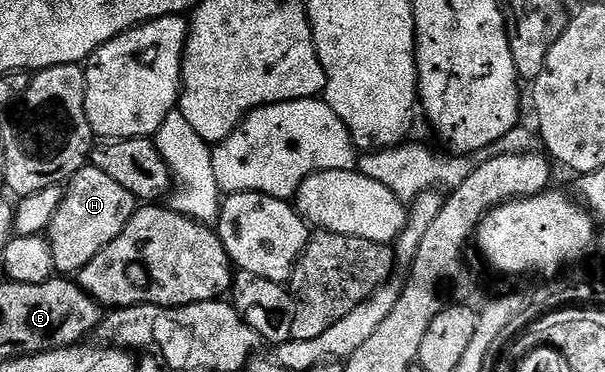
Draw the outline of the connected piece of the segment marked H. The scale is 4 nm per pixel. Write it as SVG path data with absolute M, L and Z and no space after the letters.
M93 167L82 168L76 176L71 177L65 185L63 201L57 206L52 222L45 235L53 250L55 271L59 274L78 274L82 268L89 266L121 230L133 218L137 201L133 194L125 190L109 174Z

